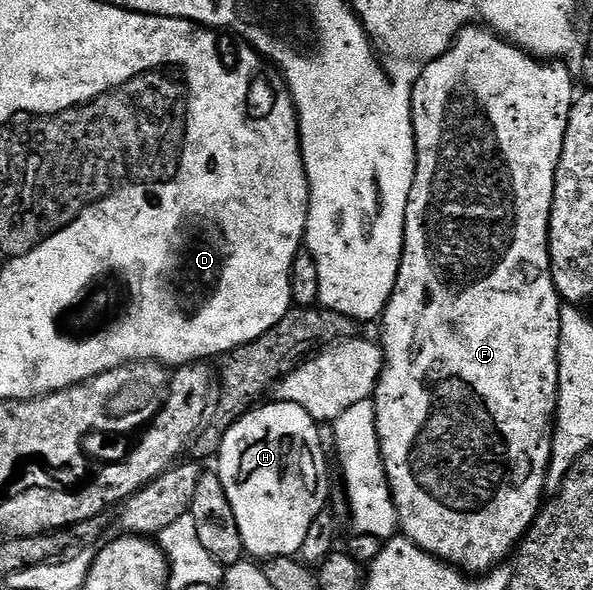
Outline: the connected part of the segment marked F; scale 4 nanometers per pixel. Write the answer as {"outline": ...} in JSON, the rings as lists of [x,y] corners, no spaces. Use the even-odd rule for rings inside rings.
{"outline":[[[471,25],[462,28],[445,53],[433,59],[422,70],[422,76],[415,81],[410,98],[416,169],[406,206],[398,280],[386,310],[380,316],[380,346],[384,366],[382,376],[378,378],[378,388],[372,396],[372,410],[378,430],[378,448],[382,450],[382,467],[386,471],[390,496],[394,498],[394,508],[398,511],[401,534],[427,555],[466,573],[486,573],[497,568],[505,560],[502,558],[519,546],[520,540],[534,526],[534,520],[544,503],[542,490],[548,487],[550,449],[558,409],[560,322],[560,296],[550,275],[550,210],[554,200],[554,174],[566,132],[566,118],[570,115],[572,100],[576,95],[576,90],[570,84],[569,73],[562,67],[554,66],[558,65],[539,61],[485,26]]]}

